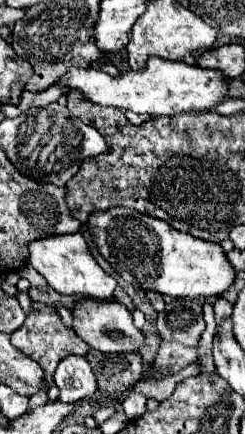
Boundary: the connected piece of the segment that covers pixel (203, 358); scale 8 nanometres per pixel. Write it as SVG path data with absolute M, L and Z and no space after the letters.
M204 302L204 320L206 320L206 330L198 344L198 364L200 364L200 374L210 374L216 368L212 358L212 338L214 338L216 322L214 322L214 312L210 302Z

